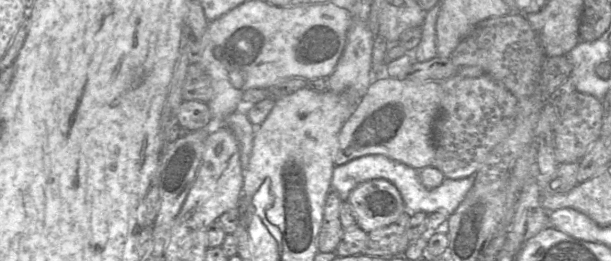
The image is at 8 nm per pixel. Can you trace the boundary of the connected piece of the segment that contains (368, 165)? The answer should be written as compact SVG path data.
M366 155L349 161L343 165L335 166L331 180L331 190L338 193L342 201L347 201L350 192L360 183L372 179L386 179L400 192L407 211L434 213L446 210L450 214L456 210L468 191L475 183L475 177L463 179L445 178L442 184L433 189L424 187L419 178L419 171L383 155Z

